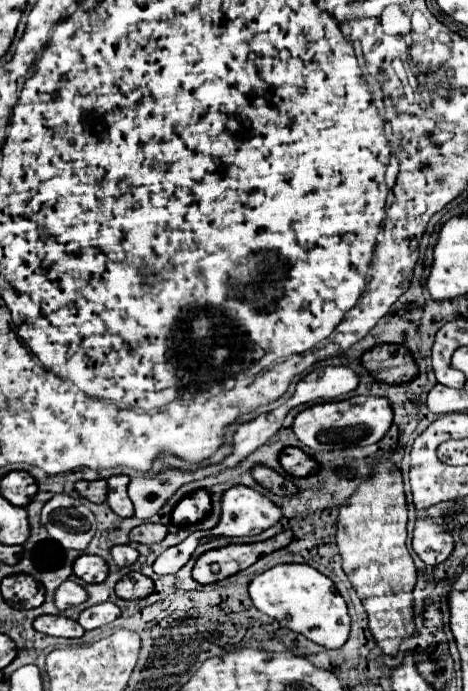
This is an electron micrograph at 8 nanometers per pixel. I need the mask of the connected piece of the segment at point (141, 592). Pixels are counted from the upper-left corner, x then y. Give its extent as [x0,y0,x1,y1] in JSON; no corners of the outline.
[116,573,154,599]

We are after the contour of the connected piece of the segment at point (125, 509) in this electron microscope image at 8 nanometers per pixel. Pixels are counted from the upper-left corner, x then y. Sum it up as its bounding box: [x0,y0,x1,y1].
[106,475,134,517]

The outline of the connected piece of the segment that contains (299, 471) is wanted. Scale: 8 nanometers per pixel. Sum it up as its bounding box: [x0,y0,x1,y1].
[278,447,316,477]

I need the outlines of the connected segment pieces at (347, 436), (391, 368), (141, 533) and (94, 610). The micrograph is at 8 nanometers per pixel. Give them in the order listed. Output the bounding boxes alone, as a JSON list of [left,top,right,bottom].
[[292,397,392,451],[360,345,418,385],[130,523,168,545],[78,601,120,631]]

